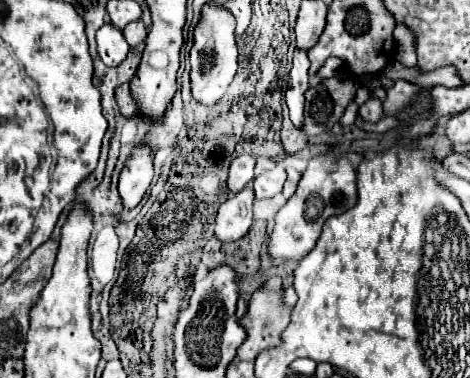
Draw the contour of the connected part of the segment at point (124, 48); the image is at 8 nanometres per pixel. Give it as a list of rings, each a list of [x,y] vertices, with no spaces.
[[[103,24],[97,30],[97,52],[107,66],[117,66],[125,60],[129,52],[129,44],[125,42],[121,30],[113,28],[113,24]]]

